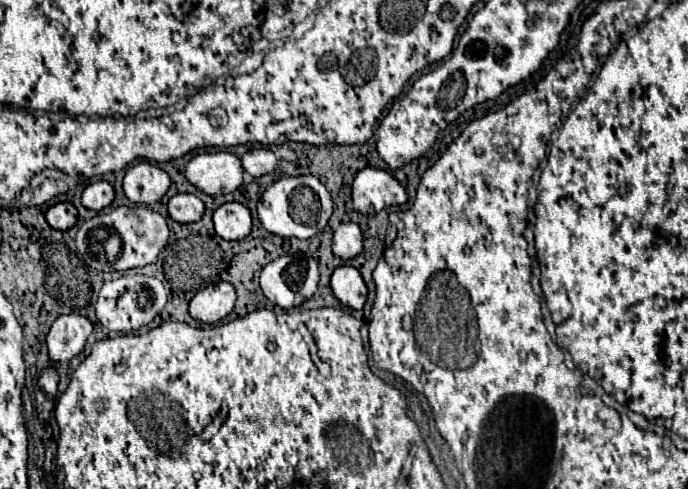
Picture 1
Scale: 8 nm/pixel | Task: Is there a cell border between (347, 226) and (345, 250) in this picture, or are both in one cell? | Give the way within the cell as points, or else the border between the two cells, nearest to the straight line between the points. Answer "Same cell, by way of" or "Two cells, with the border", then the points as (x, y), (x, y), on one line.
Same cell, by way of (346, 238)

